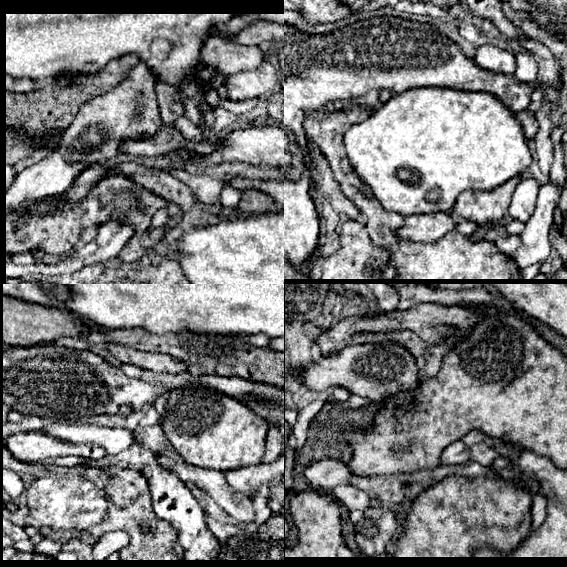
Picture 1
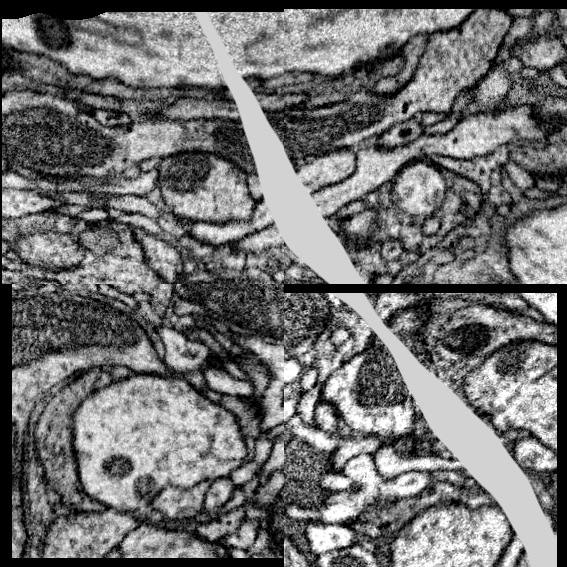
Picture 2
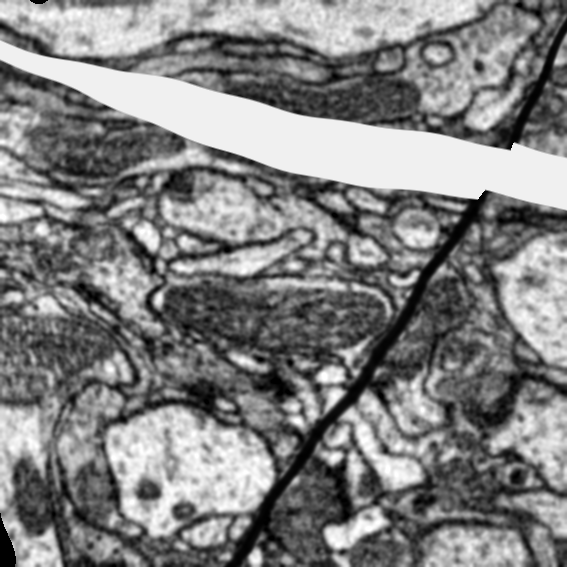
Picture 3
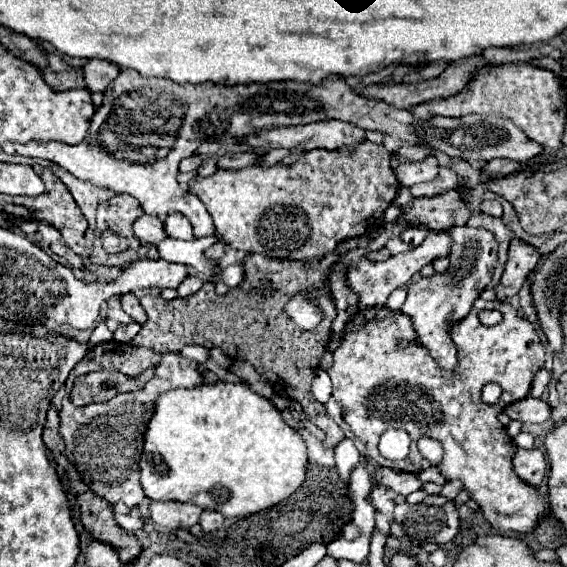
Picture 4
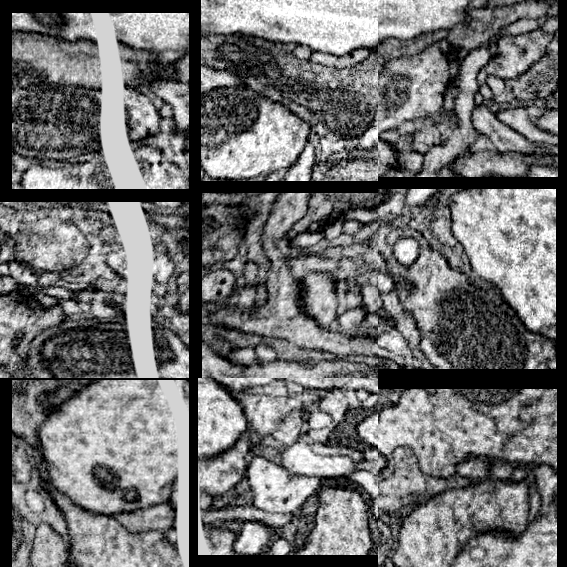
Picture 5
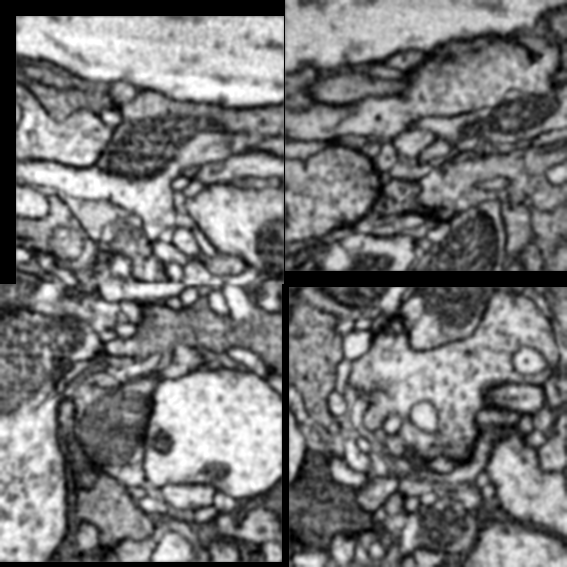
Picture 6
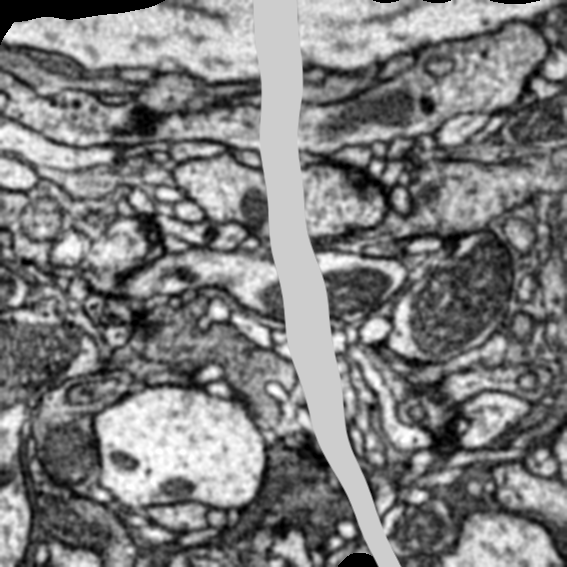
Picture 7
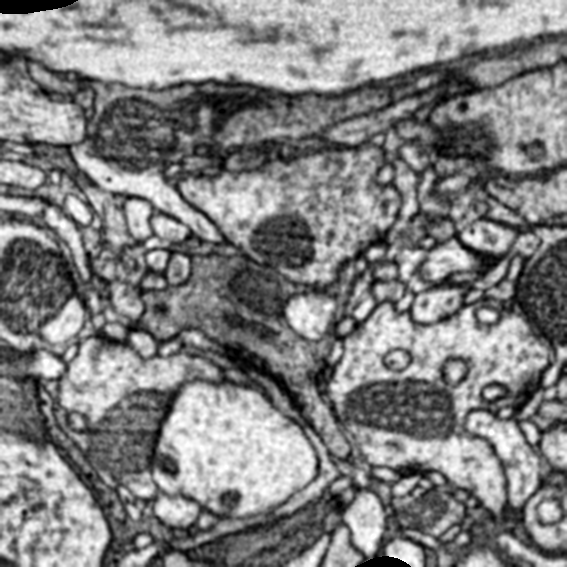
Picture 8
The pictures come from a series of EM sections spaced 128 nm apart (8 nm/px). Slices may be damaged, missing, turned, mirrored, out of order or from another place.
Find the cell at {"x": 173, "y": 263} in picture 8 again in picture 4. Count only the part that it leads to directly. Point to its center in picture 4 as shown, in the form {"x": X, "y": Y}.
{"x": 192, "y": 285}

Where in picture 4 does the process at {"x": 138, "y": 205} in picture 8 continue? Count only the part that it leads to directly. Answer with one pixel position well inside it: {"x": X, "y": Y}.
{"x": 148, "y": 228}

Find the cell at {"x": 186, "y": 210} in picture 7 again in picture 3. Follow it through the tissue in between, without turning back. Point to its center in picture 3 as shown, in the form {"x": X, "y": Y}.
{"x": 189, "y": 245}

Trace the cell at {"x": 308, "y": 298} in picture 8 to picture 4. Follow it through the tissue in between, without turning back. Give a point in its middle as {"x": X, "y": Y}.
{"x": 301, "y": 309}

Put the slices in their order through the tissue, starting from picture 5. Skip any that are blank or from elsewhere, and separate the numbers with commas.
5, 1, 2, 3, 7, 6, 4, 8

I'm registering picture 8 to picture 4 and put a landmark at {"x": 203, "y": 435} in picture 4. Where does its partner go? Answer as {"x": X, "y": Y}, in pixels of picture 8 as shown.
{"x": 202, "y": 431}

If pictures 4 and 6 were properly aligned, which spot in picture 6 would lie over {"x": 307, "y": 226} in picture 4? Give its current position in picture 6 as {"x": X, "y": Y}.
{"x": 294, "y": 224}

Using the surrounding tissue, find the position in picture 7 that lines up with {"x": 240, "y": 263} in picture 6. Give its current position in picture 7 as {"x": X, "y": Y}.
{"x": 227, "y": 235}

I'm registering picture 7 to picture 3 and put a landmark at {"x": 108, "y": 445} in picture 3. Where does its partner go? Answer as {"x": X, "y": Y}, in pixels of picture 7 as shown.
{"x": 79, "y": 425}

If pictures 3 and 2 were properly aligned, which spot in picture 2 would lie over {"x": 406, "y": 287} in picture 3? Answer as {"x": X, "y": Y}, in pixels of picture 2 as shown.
{"x": 398, "y": 265}

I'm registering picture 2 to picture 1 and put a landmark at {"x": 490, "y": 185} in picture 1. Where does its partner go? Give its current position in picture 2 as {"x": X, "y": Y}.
{"x": 190, "y": 474}

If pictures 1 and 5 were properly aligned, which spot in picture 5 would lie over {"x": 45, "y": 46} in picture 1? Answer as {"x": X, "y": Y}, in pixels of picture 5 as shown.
{"x": 358, "y": 21}

